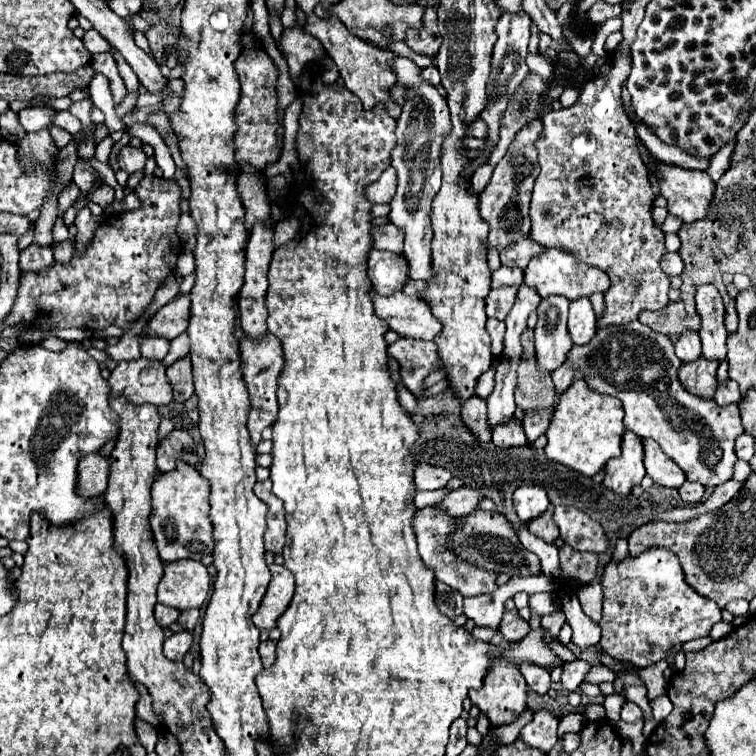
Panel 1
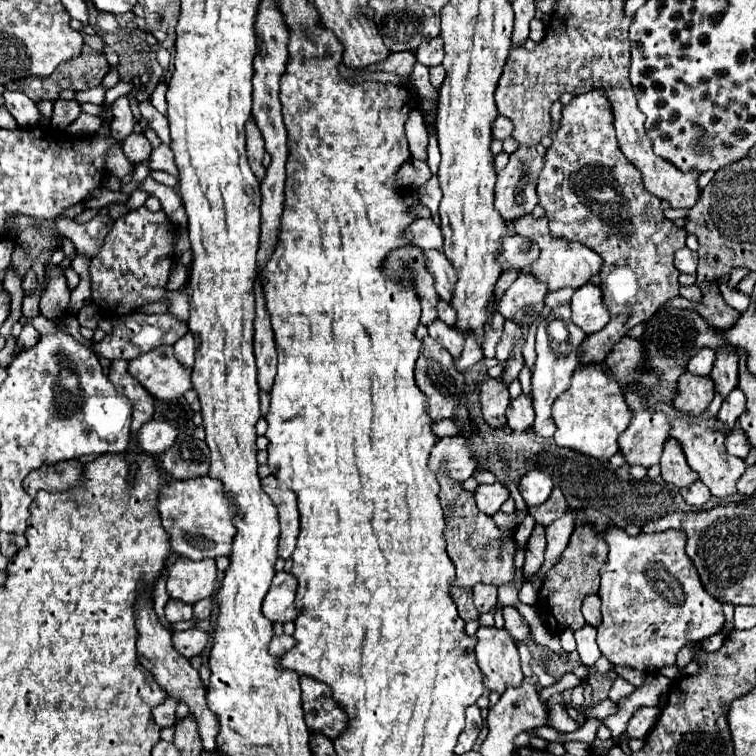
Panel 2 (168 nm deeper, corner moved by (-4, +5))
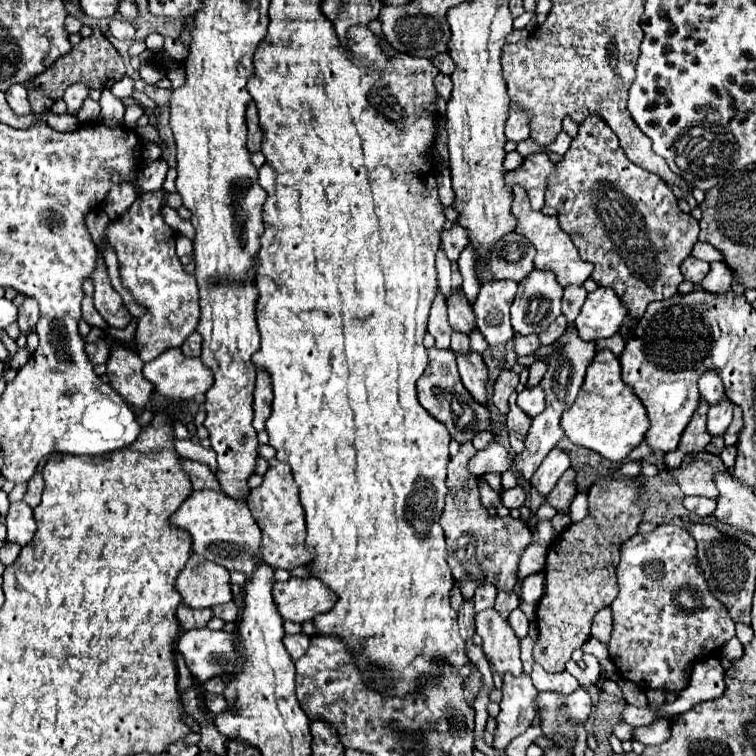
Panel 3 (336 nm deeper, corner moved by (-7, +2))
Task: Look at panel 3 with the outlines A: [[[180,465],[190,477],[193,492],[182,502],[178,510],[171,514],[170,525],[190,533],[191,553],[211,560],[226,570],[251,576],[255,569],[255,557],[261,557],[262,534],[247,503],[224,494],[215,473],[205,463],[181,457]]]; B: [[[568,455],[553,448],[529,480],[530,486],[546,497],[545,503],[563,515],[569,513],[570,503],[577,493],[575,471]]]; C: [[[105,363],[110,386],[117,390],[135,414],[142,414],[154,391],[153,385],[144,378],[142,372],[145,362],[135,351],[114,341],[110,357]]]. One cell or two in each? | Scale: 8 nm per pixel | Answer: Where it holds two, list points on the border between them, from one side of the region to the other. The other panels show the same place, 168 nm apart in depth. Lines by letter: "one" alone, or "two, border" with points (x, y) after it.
A: two, border (193, 490), (211, 488), (220, 491)
B: two, border (571, 466), (557, 480), (547, 497)
C: one

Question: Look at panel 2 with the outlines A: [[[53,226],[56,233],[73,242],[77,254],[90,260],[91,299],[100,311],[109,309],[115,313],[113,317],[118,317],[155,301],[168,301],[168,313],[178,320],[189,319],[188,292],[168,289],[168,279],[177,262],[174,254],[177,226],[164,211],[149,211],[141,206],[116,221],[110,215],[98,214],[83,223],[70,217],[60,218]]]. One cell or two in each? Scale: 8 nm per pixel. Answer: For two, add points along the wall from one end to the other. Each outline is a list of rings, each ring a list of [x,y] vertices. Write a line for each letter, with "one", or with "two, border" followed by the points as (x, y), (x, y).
A: two, border (114, 221), (98, 252), (91, 260)

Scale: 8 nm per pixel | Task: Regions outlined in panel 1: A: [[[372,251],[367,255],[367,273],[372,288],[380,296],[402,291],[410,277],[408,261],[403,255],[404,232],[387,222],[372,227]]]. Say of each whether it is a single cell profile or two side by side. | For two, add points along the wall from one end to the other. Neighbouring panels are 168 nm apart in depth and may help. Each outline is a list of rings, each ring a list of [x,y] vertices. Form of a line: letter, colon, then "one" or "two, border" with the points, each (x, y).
A: two, border (372, 249), (388, 250), (402, 255)

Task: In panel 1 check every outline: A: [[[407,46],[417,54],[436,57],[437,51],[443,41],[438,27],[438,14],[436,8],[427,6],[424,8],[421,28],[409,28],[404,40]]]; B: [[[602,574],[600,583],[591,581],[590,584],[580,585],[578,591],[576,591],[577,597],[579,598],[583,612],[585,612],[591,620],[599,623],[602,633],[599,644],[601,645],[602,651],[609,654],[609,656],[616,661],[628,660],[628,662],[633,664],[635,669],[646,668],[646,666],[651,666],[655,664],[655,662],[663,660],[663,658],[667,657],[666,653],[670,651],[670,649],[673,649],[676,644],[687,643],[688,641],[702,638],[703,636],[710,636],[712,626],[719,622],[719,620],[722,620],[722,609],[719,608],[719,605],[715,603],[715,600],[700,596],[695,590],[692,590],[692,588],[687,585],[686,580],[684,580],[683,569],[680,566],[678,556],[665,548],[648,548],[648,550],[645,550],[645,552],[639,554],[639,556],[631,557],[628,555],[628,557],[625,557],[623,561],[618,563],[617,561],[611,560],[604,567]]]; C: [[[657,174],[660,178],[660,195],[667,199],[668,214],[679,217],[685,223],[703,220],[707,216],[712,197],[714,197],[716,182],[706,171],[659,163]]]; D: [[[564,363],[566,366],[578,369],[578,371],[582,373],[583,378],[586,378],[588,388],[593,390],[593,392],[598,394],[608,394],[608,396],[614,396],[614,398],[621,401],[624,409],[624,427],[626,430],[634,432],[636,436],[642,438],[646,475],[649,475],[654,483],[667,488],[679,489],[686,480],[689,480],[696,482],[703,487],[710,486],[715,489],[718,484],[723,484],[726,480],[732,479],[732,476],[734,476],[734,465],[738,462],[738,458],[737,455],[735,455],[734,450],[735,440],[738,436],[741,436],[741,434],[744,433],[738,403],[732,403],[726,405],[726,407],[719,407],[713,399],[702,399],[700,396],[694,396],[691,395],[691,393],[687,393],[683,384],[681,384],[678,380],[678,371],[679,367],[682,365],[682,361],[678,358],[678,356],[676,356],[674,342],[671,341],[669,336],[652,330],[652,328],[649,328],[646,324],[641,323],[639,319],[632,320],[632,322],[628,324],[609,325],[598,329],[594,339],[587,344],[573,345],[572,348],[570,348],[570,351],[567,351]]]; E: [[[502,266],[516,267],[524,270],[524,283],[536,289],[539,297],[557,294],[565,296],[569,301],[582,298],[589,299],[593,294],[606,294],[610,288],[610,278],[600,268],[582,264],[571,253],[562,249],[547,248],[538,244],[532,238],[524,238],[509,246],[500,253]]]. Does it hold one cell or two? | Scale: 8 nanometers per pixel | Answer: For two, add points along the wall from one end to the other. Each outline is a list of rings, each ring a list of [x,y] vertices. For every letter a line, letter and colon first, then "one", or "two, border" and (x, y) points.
A: one
B: two, border (600, 582), (603, 597), (599, 622)
C: one
D: two, border (642, 439), (644, 437), (653, 439), (680, 469), (686, 479)
E: two, border (544, 250), (527, 263), (524, 271)

